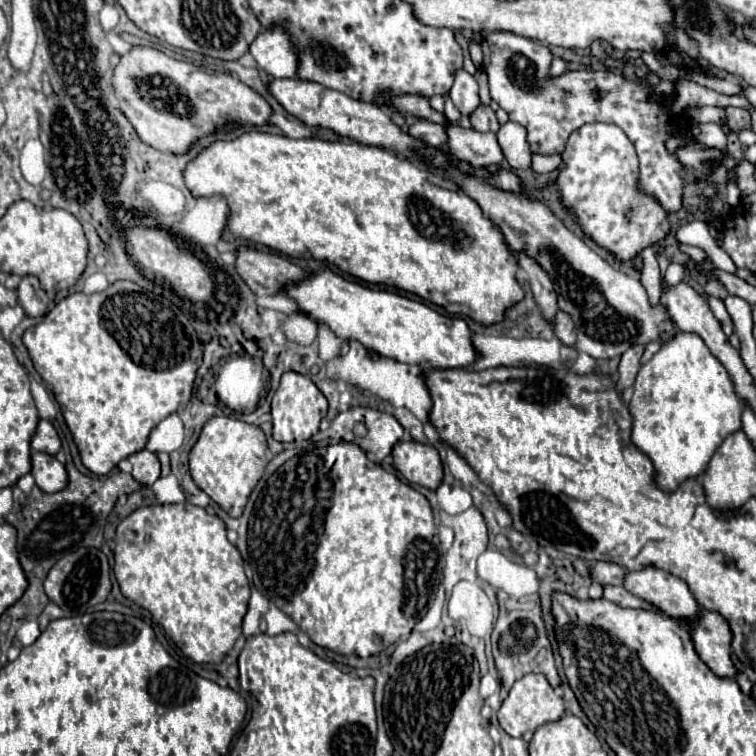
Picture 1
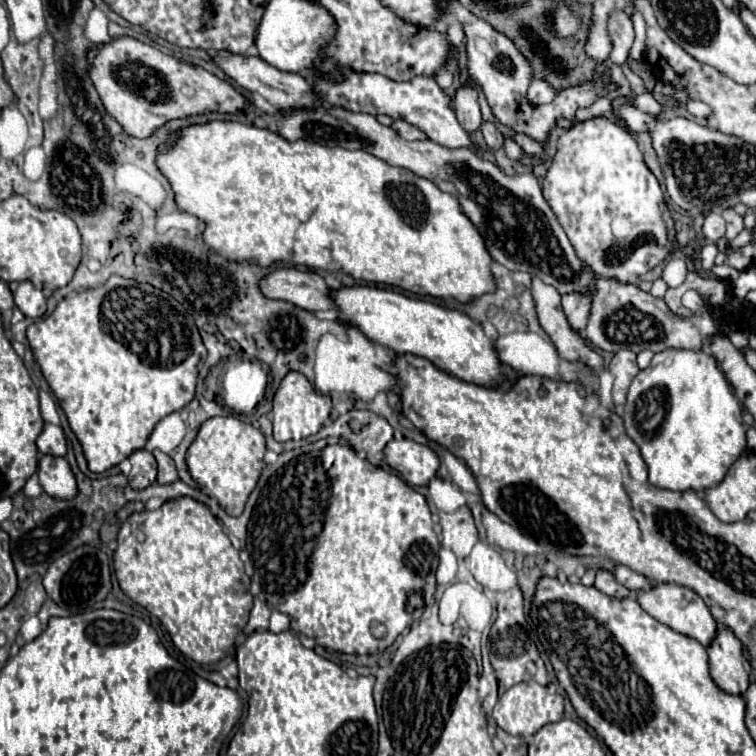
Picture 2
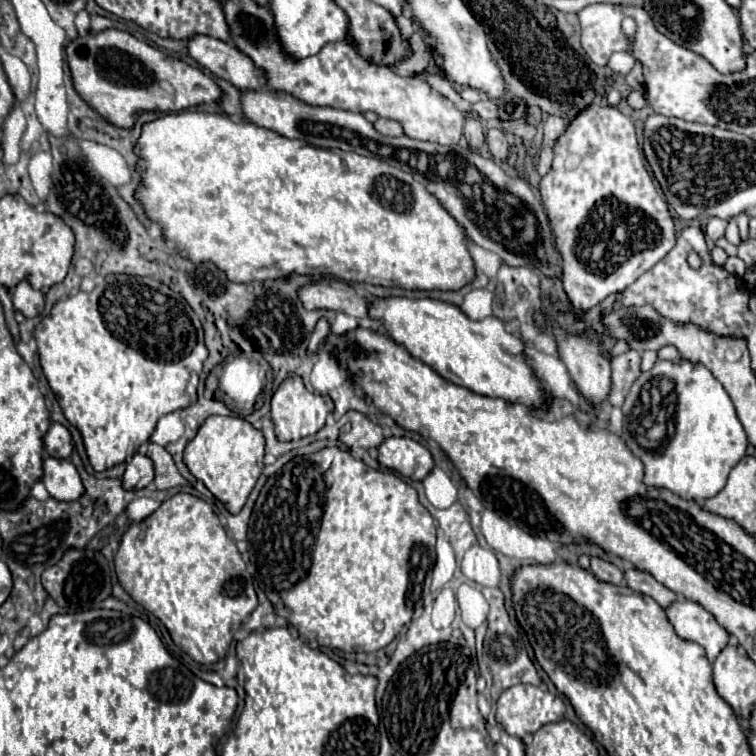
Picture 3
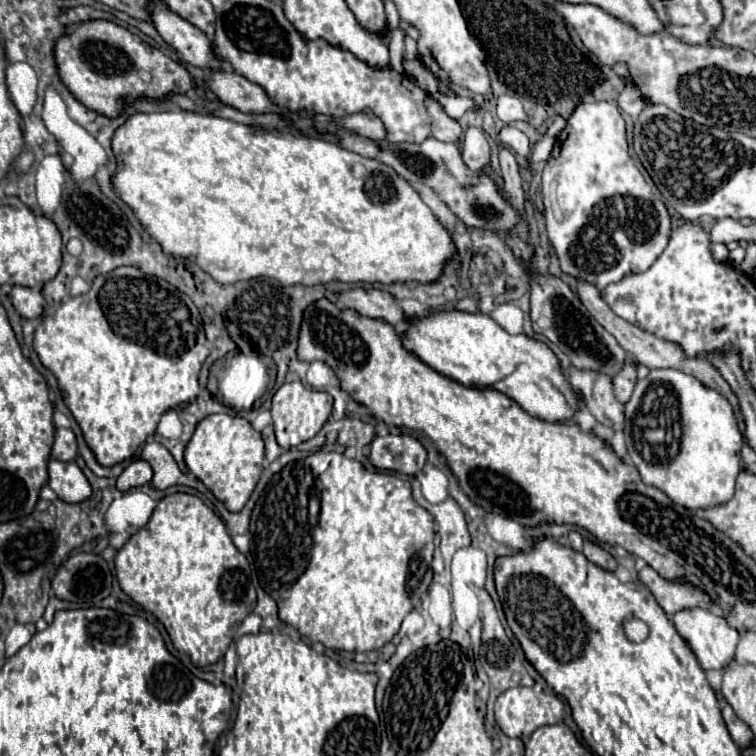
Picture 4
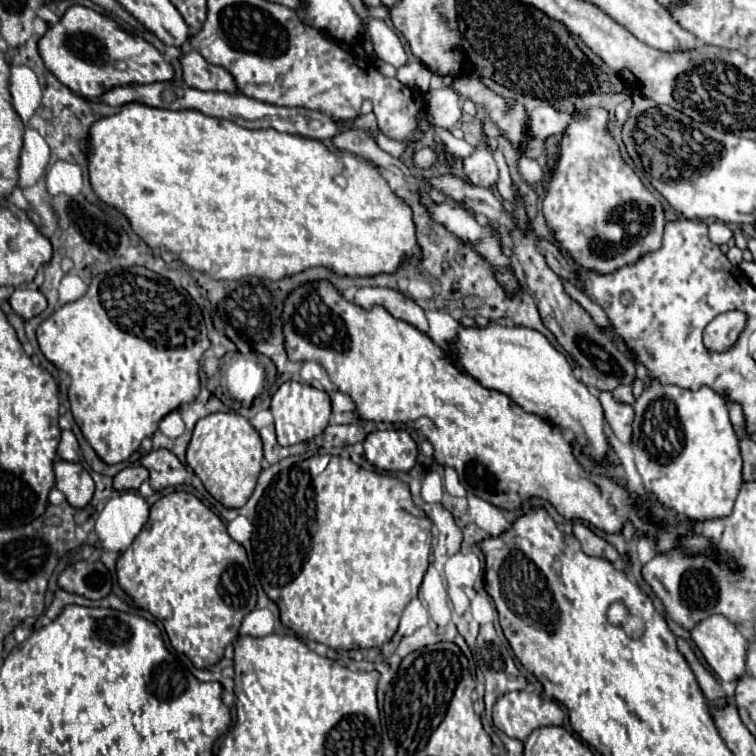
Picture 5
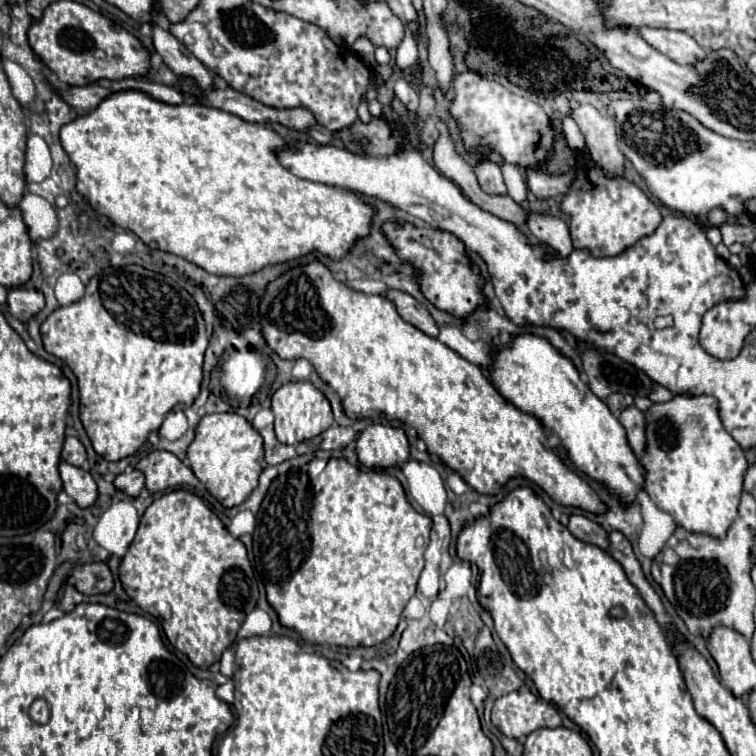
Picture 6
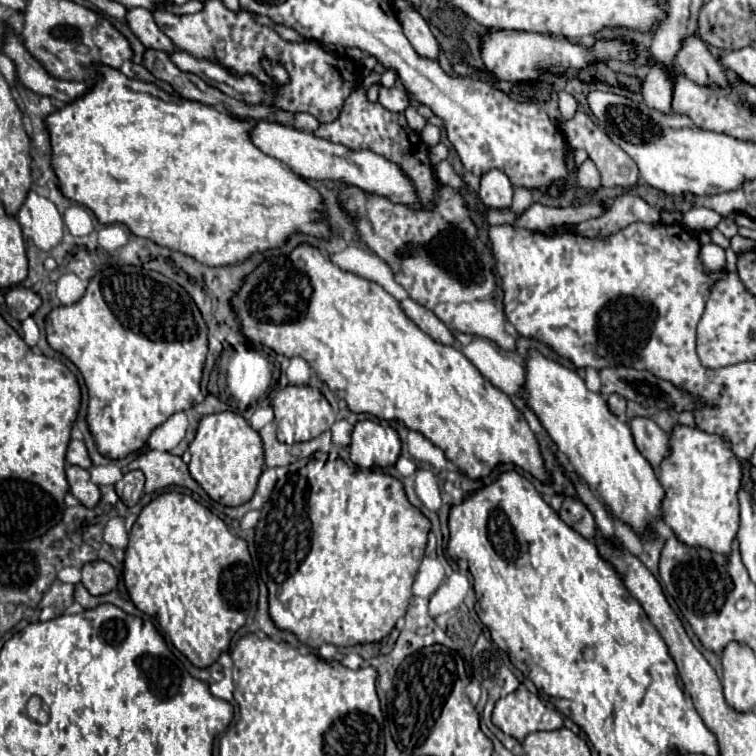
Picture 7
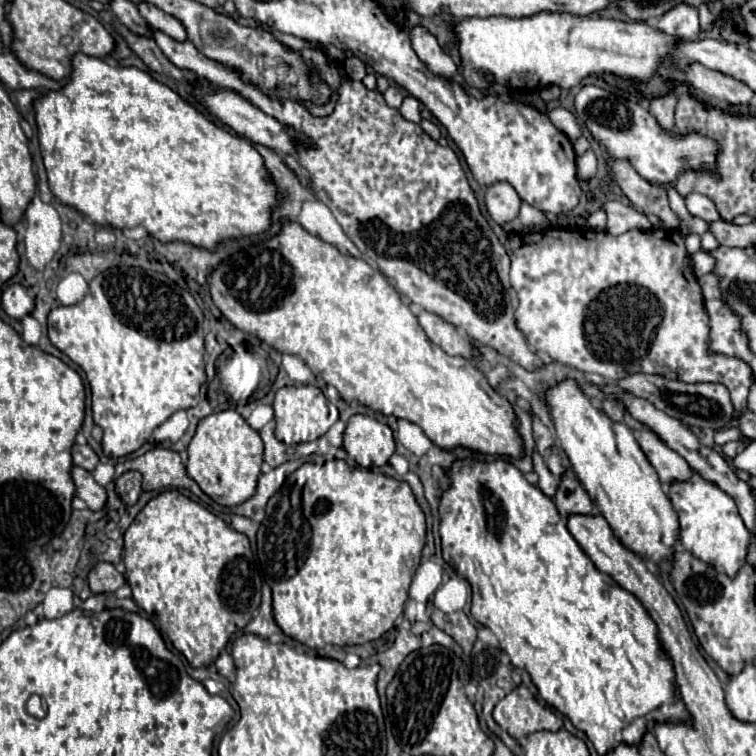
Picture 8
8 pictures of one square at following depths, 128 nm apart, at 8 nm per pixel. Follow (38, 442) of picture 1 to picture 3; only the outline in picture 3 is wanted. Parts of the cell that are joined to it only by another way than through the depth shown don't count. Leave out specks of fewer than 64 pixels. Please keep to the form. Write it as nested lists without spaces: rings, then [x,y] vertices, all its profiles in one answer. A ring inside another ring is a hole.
[[[54,422],[50,426],[50,430],[46,432],[46,436],[44,436],[44,448],[46,448],[46,452],[50,456],[68,458],[70,452],[72,452],[72,436],[70,436],[70,432],[62,424]]]

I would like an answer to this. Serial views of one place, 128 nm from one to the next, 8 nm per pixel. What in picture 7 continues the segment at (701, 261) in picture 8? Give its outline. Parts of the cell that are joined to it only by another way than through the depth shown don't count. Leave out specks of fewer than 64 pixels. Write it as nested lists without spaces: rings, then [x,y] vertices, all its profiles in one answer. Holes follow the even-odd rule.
[[[706,244],[702,248],[700,256],[708,270],[724,270],[726,268],[726,254],[724,254],[724,248],[720,248],[718,244]]]

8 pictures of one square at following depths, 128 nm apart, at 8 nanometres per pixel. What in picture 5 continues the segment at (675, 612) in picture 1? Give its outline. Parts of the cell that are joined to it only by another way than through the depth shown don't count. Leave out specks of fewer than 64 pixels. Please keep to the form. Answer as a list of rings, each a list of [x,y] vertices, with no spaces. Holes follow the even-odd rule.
[[[708,616],[690,630],[690,636],[722,682],[734,682],[746,674],[746,638],[728,618]]]

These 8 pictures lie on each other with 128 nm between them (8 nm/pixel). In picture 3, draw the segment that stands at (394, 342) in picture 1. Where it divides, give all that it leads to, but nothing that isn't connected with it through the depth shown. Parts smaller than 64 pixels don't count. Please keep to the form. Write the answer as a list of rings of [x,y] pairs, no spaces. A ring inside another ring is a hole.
[[[388,296],[388,298],[378,298],[368,304],[368,316],[372,320],[382,322],[386,328],[386,334],[400,346],[408,348],[408,352],[422,360],[424,364],[432,366],[442,378],[464,386],[472,388],[472,392],[480,392],[484,396],[500,396],[504,400],[520,400],[520,404],[540,404],[544,400],[544,388],[536,380],[532,368],[524,364],[522,360],[522,340],[510,332],[504,330],[504,324],[488,316],[484,320],[470,320],[458,306],[446,304],[440,300],[432,298],[422,298],[422,300],[410,300],[410,298],[400,298],[400,296]]]

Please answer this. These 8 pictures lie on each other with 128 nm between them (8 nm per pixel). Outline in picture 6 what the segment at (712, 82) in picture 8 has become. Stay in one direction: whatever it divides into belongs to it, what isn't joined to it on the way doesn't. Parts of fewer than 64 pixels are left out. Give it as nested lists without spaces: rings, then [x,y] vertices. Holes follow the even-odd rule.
[[[642,26],[638,28],[638,32],[652,48],[666,54],[678,64],[694,64],[696,60],[702,60],[706,56],[706,50],[700,48],[696,40],[692,40],[686,32],[652,26]]]

